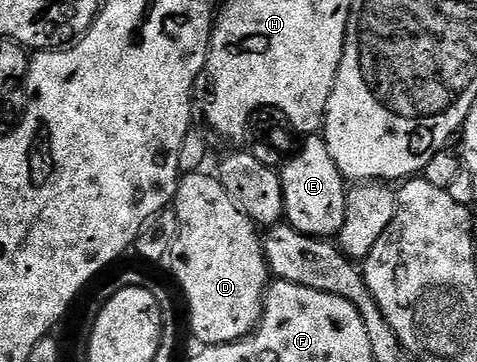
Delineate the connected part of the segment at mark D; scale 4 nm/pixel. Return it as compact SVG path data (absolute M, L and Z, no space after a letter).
M203 171L181 175L176 188L178 238L172 247L170 265L188 299L188 316L199 343L235 344L253 335L264 315L270 269L257 225L226 194L215 175L204 175Z

